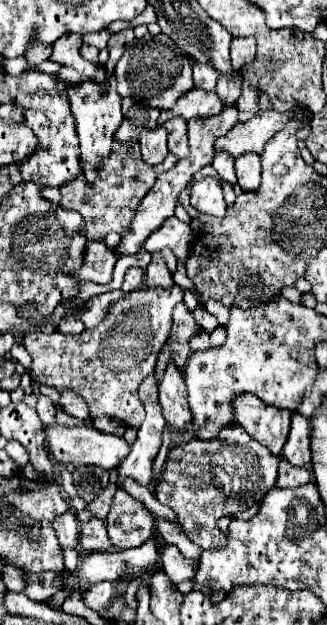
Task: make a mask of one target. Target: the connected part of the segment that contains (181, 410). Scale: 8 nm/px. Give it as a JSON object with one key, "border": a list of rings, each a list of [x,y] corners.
{"border":[[[174,362],[166,366],[164,376],[158,384],[158,392],[160,392],[160,406],[162,406],[162,414],[166,422],[172,428],[184,432],[184,426],[192,422],[192,414],[186,400],[186,386],[182,382],[182,370]]]}

